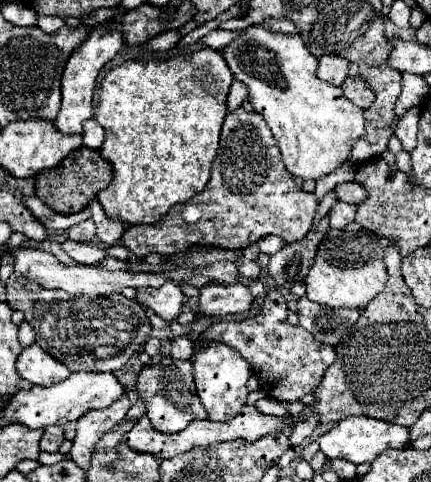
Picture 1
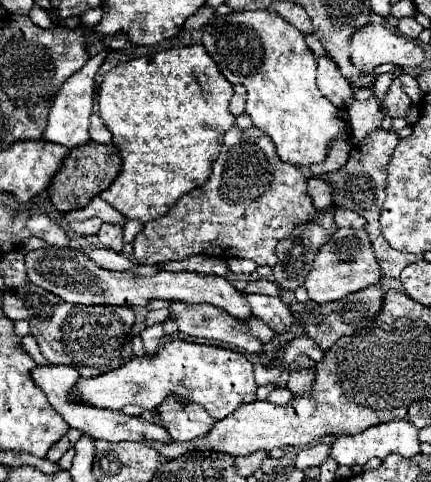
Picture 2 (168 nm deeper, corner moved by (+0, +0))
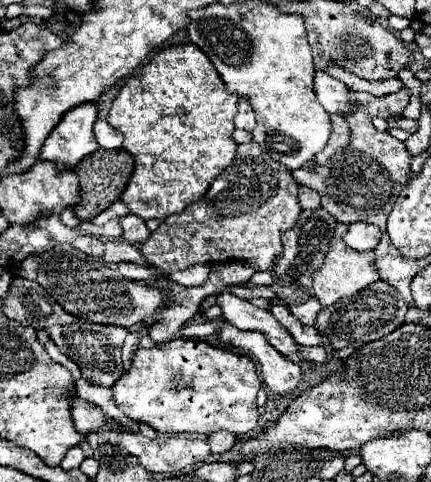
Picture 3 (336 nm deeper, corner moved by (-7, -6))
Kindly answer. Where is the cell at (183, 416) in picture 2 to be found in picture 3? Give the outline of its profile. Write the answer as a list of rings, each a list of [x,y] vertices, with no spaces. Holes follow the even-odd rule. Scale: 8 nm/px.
[[[225,430],[215,432],[215,434],[211,434],[211,436],[207,438],[207,444],[211,446],[211,452],[213,452],[213,454],[225,454],[225,452],[231,452],[233,446],[235,446],[235,442],[237,442],[235,436],[229,434],[229,432],[225,432]]]

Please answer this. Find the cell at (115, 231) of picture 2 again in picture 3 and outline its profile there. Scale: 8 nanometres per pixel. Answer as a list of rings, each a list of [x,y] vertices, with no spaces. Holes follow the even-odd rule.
[[[119,238],[119,240],[107,240],[105,242],[105,252],[101,256],[105,262],[111,262],[111,264],[119,264],[119,262],[135,262],[135,264],[145,264],[147,266],[147,260],[141,256],[139,248],[129,244],[127,240]]]

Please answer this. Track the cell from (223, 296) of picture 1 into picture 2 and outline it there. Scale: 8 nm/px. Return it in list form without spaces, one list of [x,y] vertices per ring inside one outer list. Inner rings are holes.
[[[242,292],[244,298],[248,300],[252,314],[266,322],[274,332],[284,332],[292,324],[290,310],[280,298],[270,298],[270,296],[260,296],[260,294],[246,294]]]

